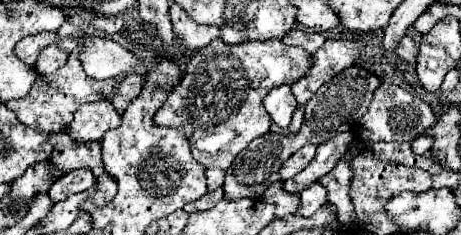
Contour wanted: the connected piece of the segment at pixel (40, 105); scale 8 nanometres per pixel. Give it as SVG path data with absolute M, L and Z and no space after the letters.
M77 52L69 56L67 64L63 68L59 68L55 74L49 76L39 76L35 86L31 88L29 96L19 100L19 108L17 110L17 118L23 124L29 124L29 128L33 130L41 130L41 132L65 132L65 128L73 122L73 114L81 104L87 102L99 102L105 100L111 90L115 86L115 80L93 80L85 74Z

